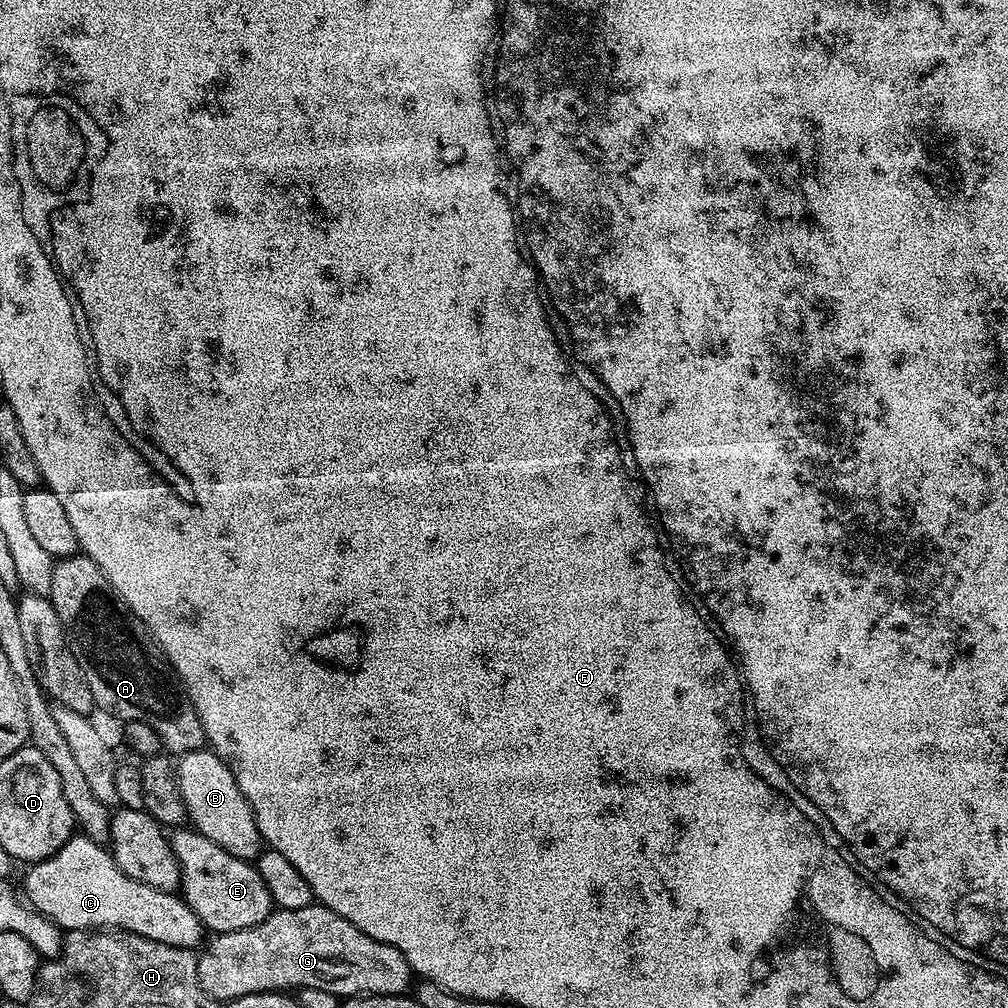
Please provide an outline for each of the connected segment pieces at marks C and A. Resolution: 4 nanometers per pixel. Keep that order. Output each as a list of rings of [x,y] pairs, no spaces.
[[[73,835],[53,856],[31,865],[27,871],[22,887],[27,903],[62,930],[133,932],[166,946],[193,950],[205,943],[206,929],[183,895],[163,892],[130,878],[116,865],[105,845],[95,844],[86,835]]]
[[[77,554],[56,560],[46,595],[62,618],[68,645],[86,674],[97,709],[105,708],[120,722],[150,722],[169,753],[198,752],[205,747],[204,727],[176,672],[89,556]]]

